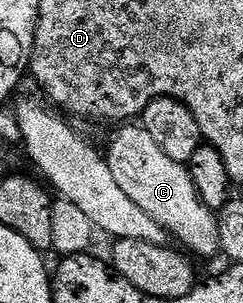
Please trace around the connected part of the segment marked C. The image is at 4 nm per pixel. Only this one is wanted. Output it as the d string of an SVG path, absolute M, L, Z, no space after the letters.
M126 125L114 135L110 143L110 152L105 152L106 164L110 166L112 177L116 177L116 185L148 213L155 221L170 232L175 240L179 239L187 252L195 251L202 259L210 259L219 254L218 221L213 210L202 203L201 197L193 184L189 166L172 161L156 141L152 141L152 133L145 131L140 125Z

